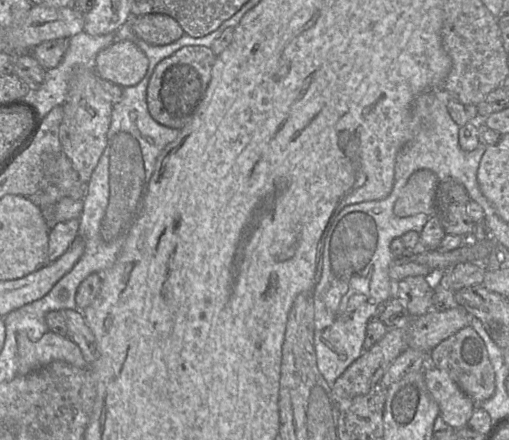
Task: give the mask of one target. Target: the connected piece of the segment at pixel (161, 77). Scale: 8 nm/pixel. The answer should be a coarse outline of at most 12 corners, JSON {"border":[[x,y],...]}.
{"border":[[210,47],[161,60],[147,87],[160,125],[182,129],[211,80]]}

